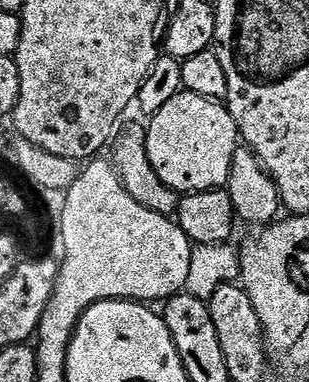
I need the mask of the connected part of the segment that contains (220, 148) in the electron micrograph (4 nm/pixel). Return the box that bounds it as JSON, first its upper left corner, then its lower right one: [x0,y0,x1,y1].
[147,91,240,195]

